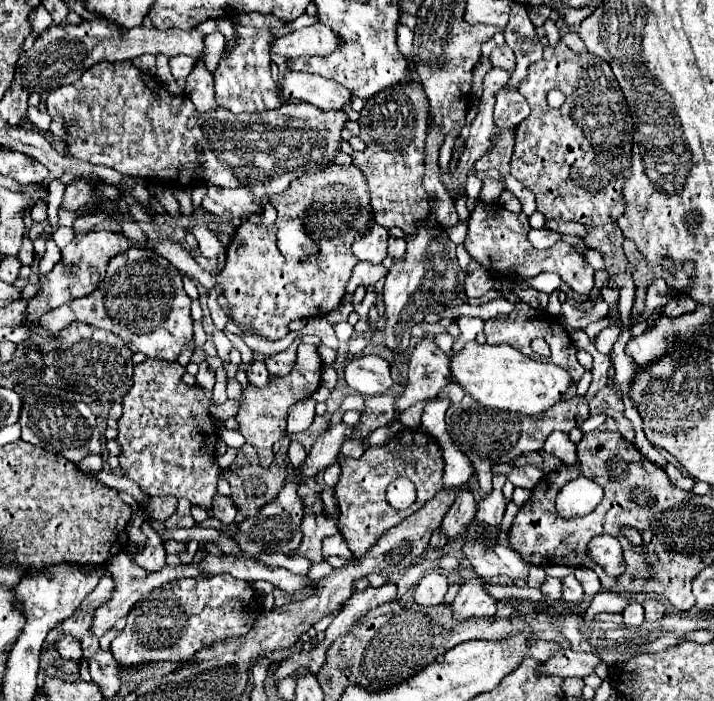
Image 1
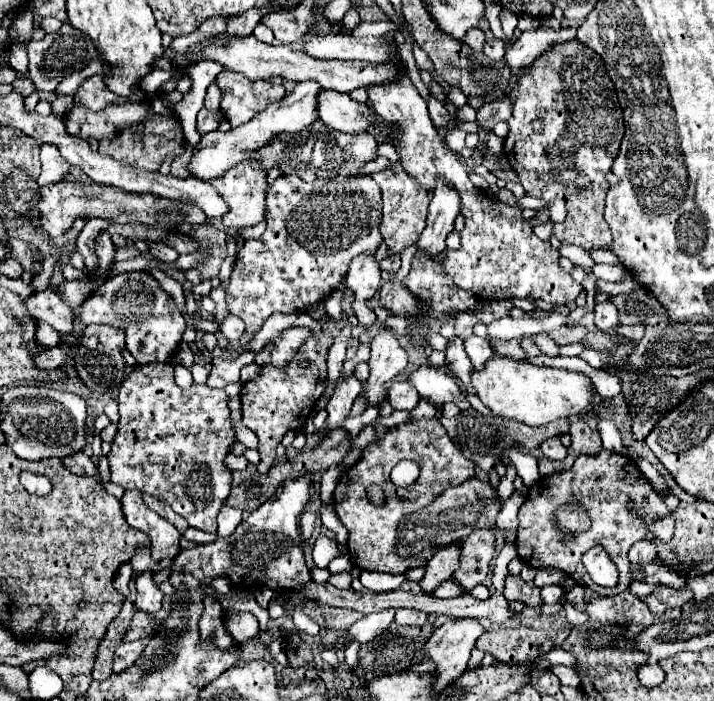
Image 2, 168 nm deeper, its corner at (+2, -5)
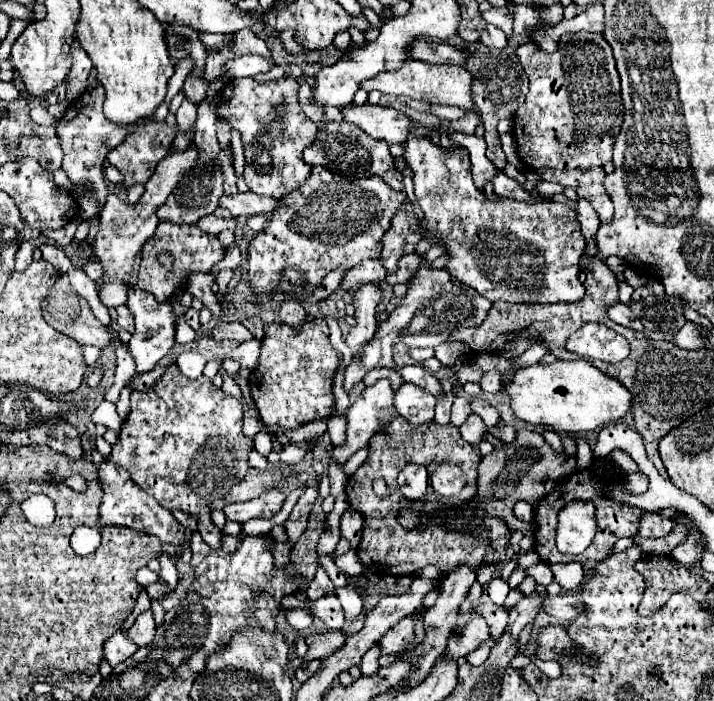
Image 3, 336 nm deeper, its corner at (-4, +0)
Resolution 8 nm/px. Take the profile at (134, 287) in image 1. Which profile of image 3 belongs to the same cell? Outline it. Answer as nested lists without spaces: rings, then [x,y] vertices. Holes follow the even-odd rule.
[[[128,289],[128,303],[126,303],[134,315],[136,321],[136,331],[128,343],[128,351],[134,359],[136,365],[136,373],[148,373],[156,367],[156,363],[172,349],[174,345],[174,325],[176,325],[176,317],[172,315],[172,307],[170,303],[158,303],[152,293],[148,291],[140,291],[140,289]]]

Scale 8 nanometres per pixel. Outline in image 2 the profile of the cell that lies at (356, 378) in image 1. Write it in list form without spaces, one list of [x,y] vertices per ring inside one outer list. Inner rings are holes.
[[[396,382],[388,390],[388,398],[396,410],[408,410],[410,412],[418,404],[418,392],[412,386],[408,386],[406,382]]]

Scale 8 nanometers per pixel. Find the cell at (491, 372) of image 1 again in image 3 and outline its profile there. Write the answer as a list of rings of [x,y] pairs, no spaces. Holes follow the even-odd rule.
[[[586,359],[578,361],[554,361],[550,365],[532,365],[516,371],[512,383],[506,385],[506,393],[512,397],[512,411],[518,419],[530,425],[546,425],[558,433],[588,433],[598,431],[608,423],[620,421],[632,409],[632,395],[616,379],[604,375]]]

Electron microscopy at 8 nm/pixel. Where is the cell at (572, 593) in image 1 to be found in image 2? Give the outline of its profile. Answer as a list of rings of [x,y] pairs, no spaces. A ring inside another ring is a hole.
[[[546,586],[546,588],[542,588],[542,600],[546,602],[546,604],[558,604],[560,602],[560,598],[564,598],[564,588],[562,586]]]

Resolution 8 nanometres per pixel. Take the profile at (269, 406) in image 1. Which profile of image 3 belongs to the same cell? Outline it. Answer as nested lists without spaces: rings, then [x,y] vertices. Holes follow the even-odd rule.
[[[322,317],[304,321],[300,329],[272,323],[264,331],[256,381],[252,373],[250,391],[260,417],[268,427],[294,429],[302,423],[328,419],[334,413],[336,397],[332,393],[332,379],[340,365],[340,357],[330,345],[328,335],[328,325]]]

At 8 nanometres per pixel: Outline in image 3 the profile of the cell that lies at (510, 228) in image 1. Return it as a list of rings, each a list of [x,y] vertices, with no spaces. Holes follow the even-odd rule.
[[[410,137],[404,143],[404,159],[414,171],[414,187],[418,205],[424,211],[422,237],[432,239],[434,245],[442,243],[448,253],[448,263],[444,269],[456,281],[476,289],[488,301],[508,301],[508,303],[560,303],[560,301],[580,301],[584,297],[584,285],[578,281],[580,257],[584,255],[584,235],[576,223],[574,209],[558,201],[524,203],[514,199],[488,201],[482,191],[474,187],[470,175],[470,157],[466,149],[444,151],[426,137]]]

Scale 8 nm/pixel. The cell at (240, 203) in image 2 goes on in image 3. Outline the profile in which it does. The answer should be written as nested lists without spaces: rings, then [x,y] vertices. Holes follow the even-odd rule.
[[[242,77],[230,81],[216,95],[216,117],[228,121],[232,129],[236,129],[242,137],[242,147],[246,155],[244,179],[252,193],[268,195],[274,199],[282,199],[292,193],[310,177],[312,165],[302,159],[302,151],[310,147],[316,139],[318,125],[312,123],[302,109],[298,107],[298,83],[292,77],[284,77],[278,81],[258,83],[252,77]],[[280,115],[282,135],[270,137],[270,123]]]

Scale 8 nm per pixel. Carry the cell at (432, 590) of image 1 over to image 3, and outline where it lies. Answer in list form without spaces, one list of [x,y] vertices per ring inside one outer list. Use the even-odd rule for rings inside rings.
[[[404,617],[398,621],[396,627],[392,627],[378,643],[380,655],[392,655],[408,647],[414,639],[414,617]]]

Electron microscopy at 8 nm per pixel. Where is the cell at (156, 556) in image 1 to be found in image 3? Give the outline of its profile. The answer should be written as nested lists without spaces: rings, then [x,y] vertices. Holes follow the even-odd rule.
[[[152,611],[142,613],[142,615],[136,619],[136,623],[128,629],[126,637],[132,639],[132,643],[136,643],[138,647],[150,645],[152,639],[154,639],[154,617],[152,617]]]

